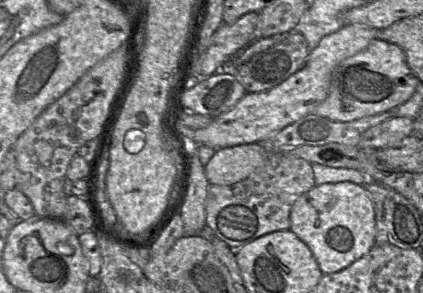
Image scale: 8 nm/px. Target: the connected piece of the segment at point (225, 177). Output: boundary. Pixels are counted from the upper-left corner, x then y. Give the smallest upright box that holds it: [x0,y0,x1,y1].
[205,143,274,184]

